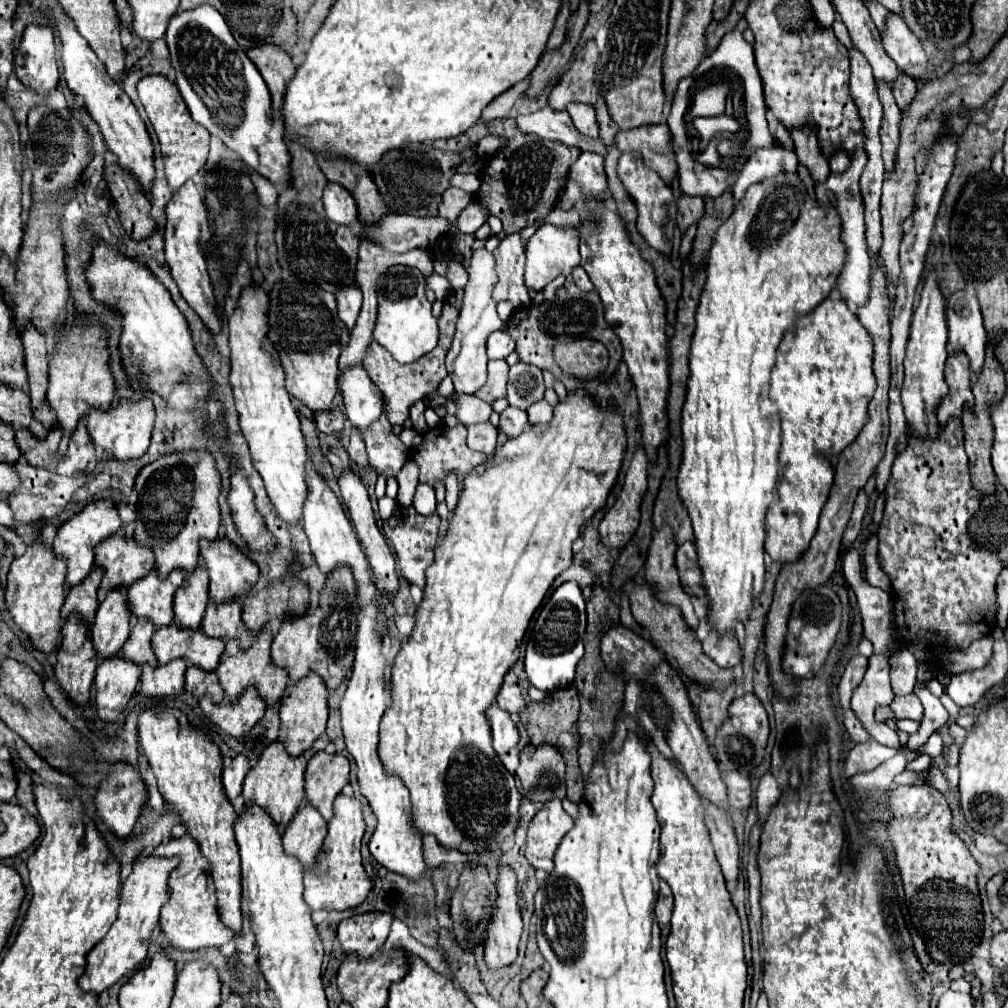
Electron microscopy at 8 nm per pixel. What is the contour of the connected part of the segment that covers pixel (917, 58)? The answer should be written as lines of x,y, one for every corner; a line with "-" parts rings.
889,14
881,32
881,44
889,58
895,60
897,68
911,78
923,78
927,72
929,58
925,56
919,38
907,28
901,16

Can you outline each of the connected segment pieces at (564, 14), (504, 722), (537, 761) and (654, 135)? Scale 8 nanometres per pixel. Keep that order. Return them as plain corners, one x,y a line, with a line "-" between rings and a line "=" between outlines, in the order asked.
563,2
561,10
559,10
559,16
557,16
557,22
555,22
555,28
553,28
553,32
551,32
551,38
549,38
549,42
547,42
547,50
559,48
559,44
563,44
567,18
569,18
569,2
=
491,704
485,714
487,714
487,720
489,720
491,732
493,732
493,748
495,748
495,752
505,754
513,746
517,746
519,730
517,730
515,722
511,720
509,712
501,710
497,704
=
525,746
519,754
521,764
517,778
531,802
545,802
549,798
565,798
565,762
557,746
=
665,124
641,126
637,130
627,130
627,132
621,130
615,136
613,146
619,152
641,154
641,158
645,160
643,164
653,168
667,184
671,184
671,180
677,174
677,162
671,150
671,136

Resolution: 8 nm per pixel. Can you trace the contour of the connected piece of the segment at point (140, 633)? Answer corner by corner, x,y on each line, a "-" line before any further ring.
137,618
131,628
131,634
119,654
135,664
149,662
151,666
157,666
157,656
151,648
153,632
155,632
155,626
147,618

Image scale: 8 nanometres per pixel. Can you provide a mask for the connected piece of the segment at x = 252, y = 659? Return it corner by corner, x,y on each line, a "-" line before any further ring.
267,624
265,628
261,628
261,632
257,634
255,642
251,644
249,650
243,650
239,648
239,640
229,640
227,646
225,646
225,652
221,656
221,662
217,666
217,676
219,676
219,682
225,690
225,696
229,702
237,702
237,698
241,698
243,690
247,686
255,686
261,694
261,698
267,702
267,704
275,704
277,700
281,700
283,696
283,690
285,686
289,684
289,676
283,668
275,666
273,660
271,660
271,642
273,642
273,630
271,630
271,624

